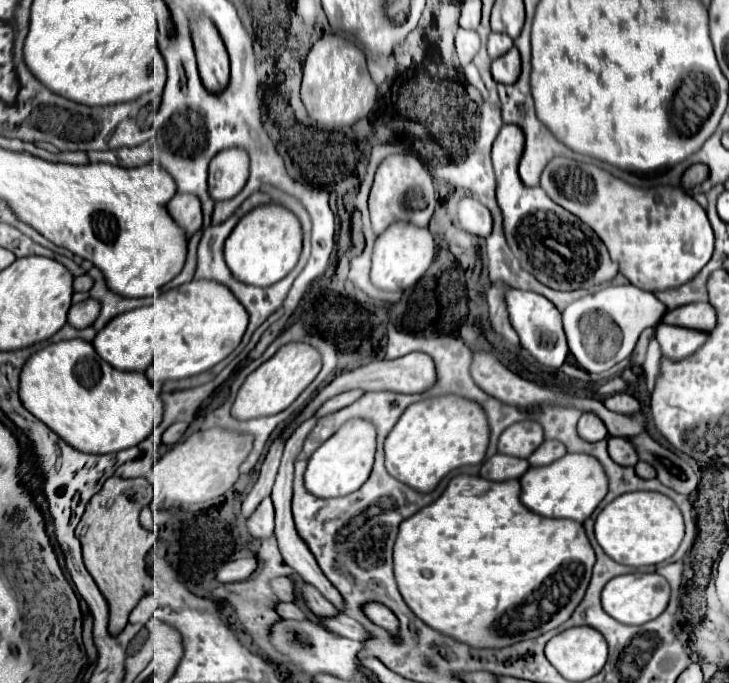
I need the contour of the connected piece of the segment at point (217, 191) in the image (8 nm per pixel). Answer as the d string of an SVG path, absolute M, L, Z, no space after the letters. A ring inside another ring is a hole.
M241 148L219 152L209 164L209 194L213 200L229 200L241 192L249 178L249 156Z

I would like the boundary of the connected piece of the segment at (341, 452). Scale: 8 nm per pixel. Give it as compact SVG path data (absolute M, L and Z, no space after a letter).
M349 420L309 458L305 470L305 488L317 498L347 496L367 482L373 468L373 456L375 456L373 424L367 420Z

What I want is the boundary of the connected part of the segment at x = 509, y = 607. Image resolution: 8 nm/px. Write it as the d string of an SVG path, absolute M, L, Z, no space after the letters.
M455 476L449 482L449 488L429 506L421 508L417 514L411 518L403 520L399 526L399 534L393 546L393 570L395 570L395 580L399 586L399 592L405 600L405 604L415 612L417 618L421 618L429 628L435 628L437 632L443 632L445 636L451 636L453 640L459 640L463 644L471 644L471 648L507 648L511 644L523 642L537 638L557 626L561 626L573 610L579 606L579 602L585 596L589 578L591 578L591 568L595 564L595 552L585 536L585 530L581 524L571 522L571 520L555 520L555 518L541 518L539 514L529 512L521 500L519 500L519 480L509 480L509 482L489 482L479 476Z

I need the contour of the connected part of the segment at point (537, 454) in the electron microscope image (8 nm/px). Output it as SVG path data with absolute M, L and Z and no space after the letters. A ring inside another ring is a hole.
M545 440L545 442L527 458L527 462L529 462L531 466L547 466L547 464L559 460L559 458L565 456L565 454L567 454L567 450L565 450L565 446L563 446L559 440Z

